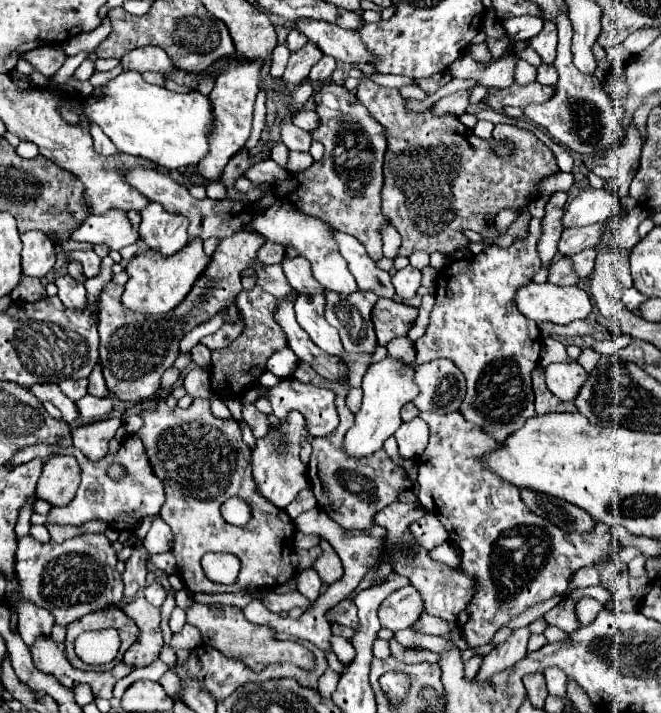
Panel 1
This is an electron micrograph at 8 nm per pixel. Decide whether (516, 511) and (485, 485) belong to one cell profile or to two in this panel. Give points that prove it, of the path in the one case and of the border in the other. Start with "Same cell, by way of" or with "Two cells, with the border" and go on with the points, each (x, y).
Same cell, by way of (499, 512), (482, 506)

